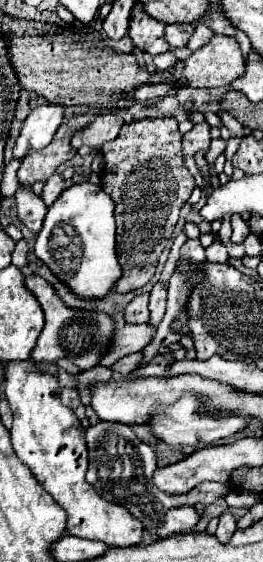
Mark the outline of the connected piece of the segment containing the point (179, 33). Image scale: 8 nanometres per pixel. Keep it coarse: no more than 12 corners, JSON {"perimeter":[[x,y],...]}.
{"perimeter":[[166,26],[170,48],[186,46],[194,26]]}

